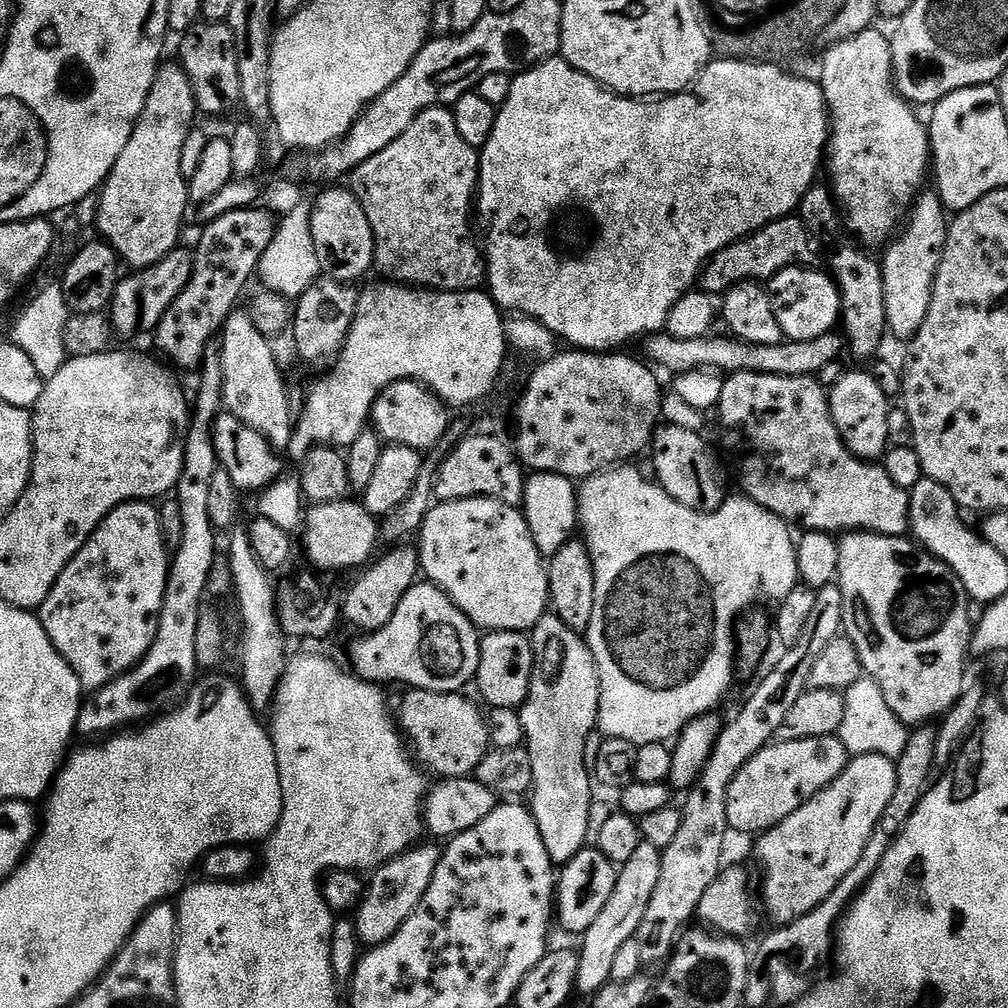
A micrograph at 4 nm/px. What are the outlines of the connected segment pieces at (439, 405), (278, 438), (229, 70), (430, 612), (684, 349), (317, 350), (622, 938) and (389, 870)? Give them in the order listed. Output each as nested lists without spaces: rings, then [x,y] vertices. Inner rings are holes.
[[[399,380],[378,394],[372,407],[370,424],[385,445],[408,446],[427,454],[448,433],[450,409],[431,388],[419,380]]]
[[[237,310],[224,323],[222,341],[224,350],[219,353],[220,369],[224,374],[224,399],[226,412],[252,427],[265,437],[276,450],[287,450],[294,431],[294,412],[288,405],[288,388],[280,373],[280,364],[272,353],[269,337],[254,326],[251,311]]]
[[[197,23],[195,28],[183,33],[180,44],[179,63],[184,65],[194,90],[196,107],[201,113],[220,116],[228,108],[228,96],[239,97],[238,86],[238,36],[228,29],[227,23]]]
[[[419,581],[406,592],[394,616],[378,631],[357,635],[350,646],[353,673],[381,686],[404,684],[431,692],[461,691],[475,679],[481,661],[481,635],[436,584]]]
[[[665,330],[647,337],[643,341],[645,352],[643,355],[657,369],[665,368],[666,371],[672,372],[671,374],[707,368],[721,374],[753,372],[754,374],[774,374],[775,376],[819,377],[823,368],[830,367],[843,352],[846,352],[845,337],[836,330],[822,334],[822,338],[813,340],[785,339],[784,343],[778,346],[745,344],[744,341],[737,340],[731,335],[723,335],[709,334],[700,338],[676,338],[671,331]]]
[[[321,278],[315,280],[309,288],[301,294],[299,300],[295,301],[292,313],[292,327],[290,337],[296,343],[296,352],[312,368],[319,370],[331,369],[332,365],[340,358],[340,351],[348,343],[348,335],[352,329],[352,323],[356,317],[356,306],[358,303],[358,292],[351,284],[343,284],[337,280]]]
[[[640,843],[638,851],[625,864],[619,865],[614,894],[610,894],[602,914],[598,914],[598,919],[590,925],[590,930],[583,932],[581,940],[584,941],[578,947],[580,969],[576,975],[576,987],[579,995],[584,995],[584,998],[590,998],[612,980],[614,957],[618,955],[622,942],[635,940],[638,926],[642,926],[642,914],[646,914],[650,898],[658,886],[658,878],[662,875],[660,853],[661,849]]]
[[[421,843],[413,846],[400,856],[396,856],[388,863],[380,865],[371,873],[367,881],[364,896],[360,900],[360,906],[354,913],[356,929],[361,945],[368,948],[377,948],[380,944],[385,944],[414,914],[418,902],[430,890],[430,882],[434,878],[434,870],[438,870],[441,849],[435,848],[432,844]],[[421,847],[421,848],[420,848]]]

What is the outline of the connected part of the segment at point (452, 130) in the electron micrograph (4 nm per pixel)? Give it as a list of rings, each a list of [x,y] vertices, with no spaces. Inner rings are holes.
[[[441,106],[439,108],[426,108],[418,113],[414,122],[406,126],[402,138],[394,138],[386,150],[374,154],[374,158],[366,158],[356,167],[355,172],[351,173],[350,181],[351,192],[356,195],[362,210],[366,210],[366,218],[370,218],[370,230],[374,230],[374,246],[376,247],[375,271],[381,272],[383,279],[388,282],[395,282],[421,290],[431,290],[433,292],[475,292],[485,283],[486,265],[482,255],[481,245],[472,237],[474,232],[474,201],[478,196],[478,185],[480,182],[480,154],[477,148],[470,146],[470,142],[462,139],[462,134],[458,134],[458,122],[454,122],[454,114],[451,107]]]

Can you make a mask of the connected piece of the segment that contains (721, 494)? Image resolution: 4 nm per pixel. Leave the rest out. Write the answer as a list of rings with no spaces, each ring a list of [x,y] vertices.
[[[661,423],[652,435],[650,458],[654,462],[656,480],[666,490],[666,494],[670,494],[670,498],[682,502],[682,506],[695,512],[716,512],[730,496],[729,473],[726,468],[724,473],[720,465],[721,457],[717,449],[713,448],[694,429],[683,428],[680,424]]]

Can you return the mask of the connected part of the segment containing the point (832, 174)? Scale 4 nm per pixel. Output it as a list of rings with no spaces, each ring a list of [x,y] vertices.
[[[875,27],[867,28],[862,34],[854,34],[854,38],[837,40],[831,45],[832,49],[824,56],[824,65],[820,68],[818,83],[824,91],[824,100],[828,104],[828,115],[830,117],[830,135],[828,137],[828,147],[826,149],[826,172],[828,168],[828,180],[832,199],[836,201],[837,209],[842,217],[843,227],[849,228],[855,239],[859,241],[865,249],[877,250],[883,249],[897,235],[902,221],[907,217],[911,207],[916,202],[917,196],[925,191],[926,184],[924,179],[930,176],[930,132],[922,121],[916,117],[917,109],[909,104],[903,96],[896,90],[894,83],[894,73],[892,71],[892,41],[887,35],[876,32]]]

